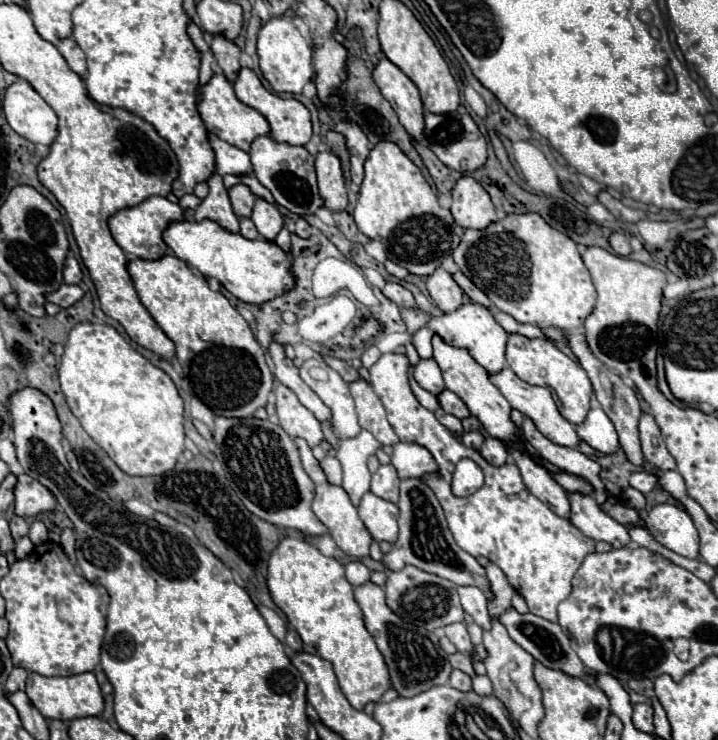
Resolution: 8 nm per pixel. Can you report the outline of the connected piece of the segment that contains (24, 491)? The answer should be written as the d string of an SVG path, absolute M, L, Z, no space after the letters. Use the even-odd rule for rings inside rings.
M17 474L17 484L15 484L15 514L17 516L35 516L39 512L55 510L55 496L43 488L35 478L27 474Z

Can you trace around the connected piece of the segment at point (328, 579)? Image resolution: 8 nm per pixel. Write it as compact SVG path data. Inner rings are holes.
M283 538L271 554L267 586L273 602L285 612L301 640L333 664L339 686L355 710L377 702L391 688L385 658L367 632L363 612L353 598L353 586L345 578L345 568L335 558L323 556L303 538Z

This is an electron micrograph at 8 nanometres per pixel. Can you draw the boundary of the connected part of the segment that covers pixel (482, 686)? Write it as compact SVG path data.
M475 676L473 678L473 690L479 696L491 696L493 688L491 688L491 680L487 680L487 676Z

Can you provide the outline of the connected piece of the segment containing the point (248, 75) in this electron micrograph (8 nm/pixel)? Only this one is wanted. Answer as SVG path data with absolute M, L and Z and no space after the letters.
M241 68L237 80L233 82L233 90L235 90L235 96L255 108L261 116L265 116L265 120L269 122L269 136L275 138L277 142L285 142L285 144L291 144L291 146L305 146L309 140L311 140L311 116L309 116L309 110L295 98L281 98L269 90L263 88L261 80L255 76L253 70L249 68Z

